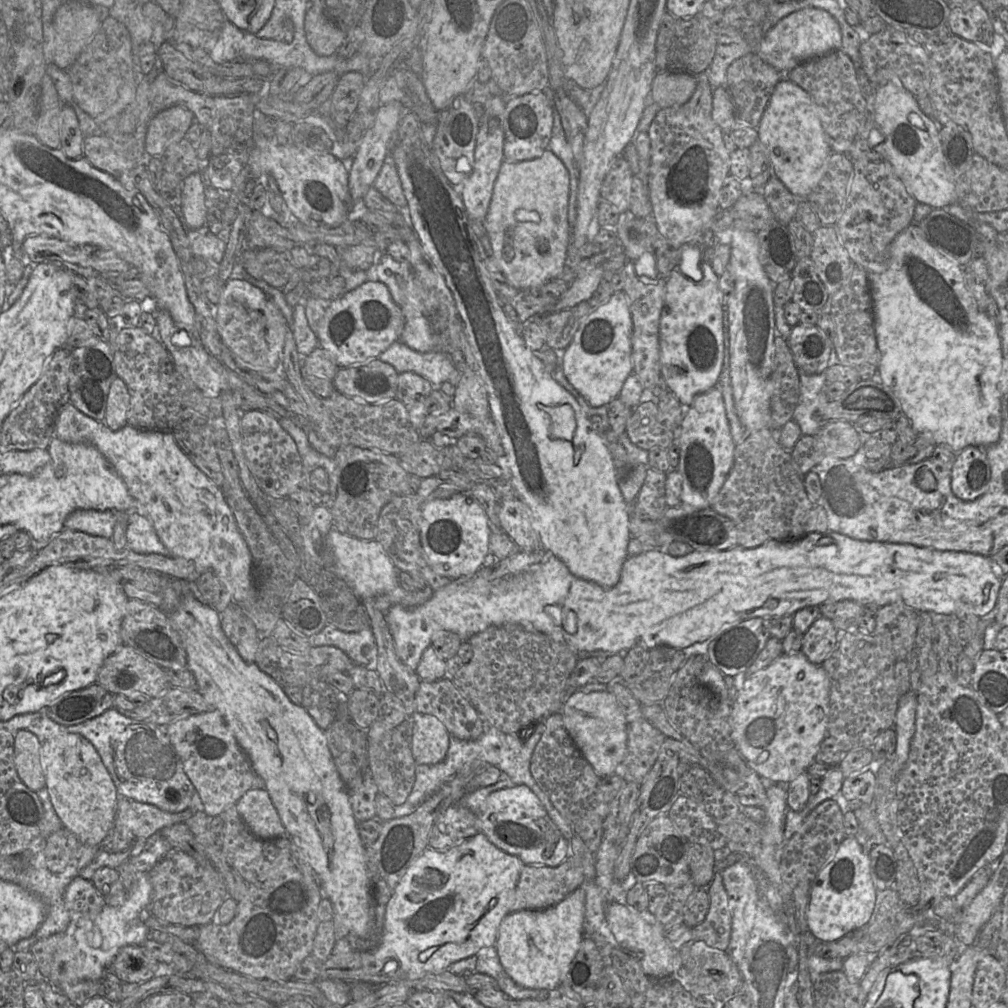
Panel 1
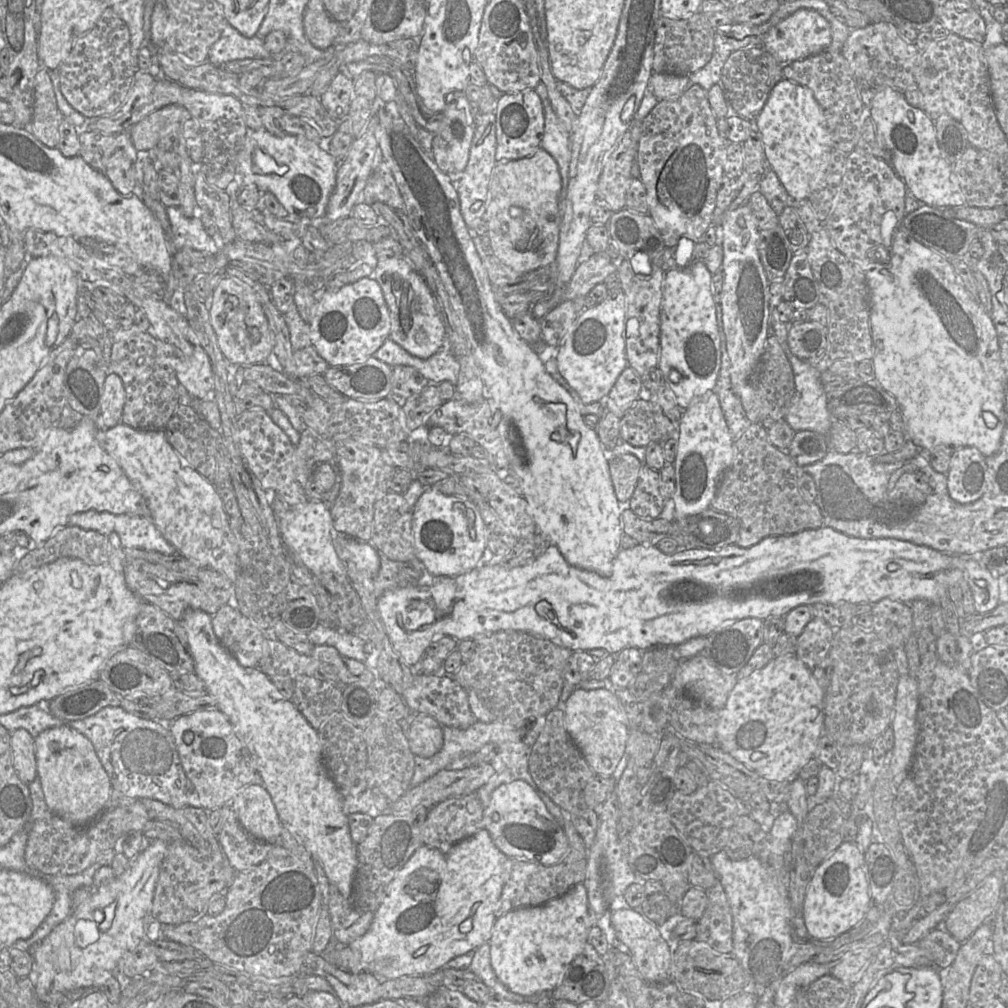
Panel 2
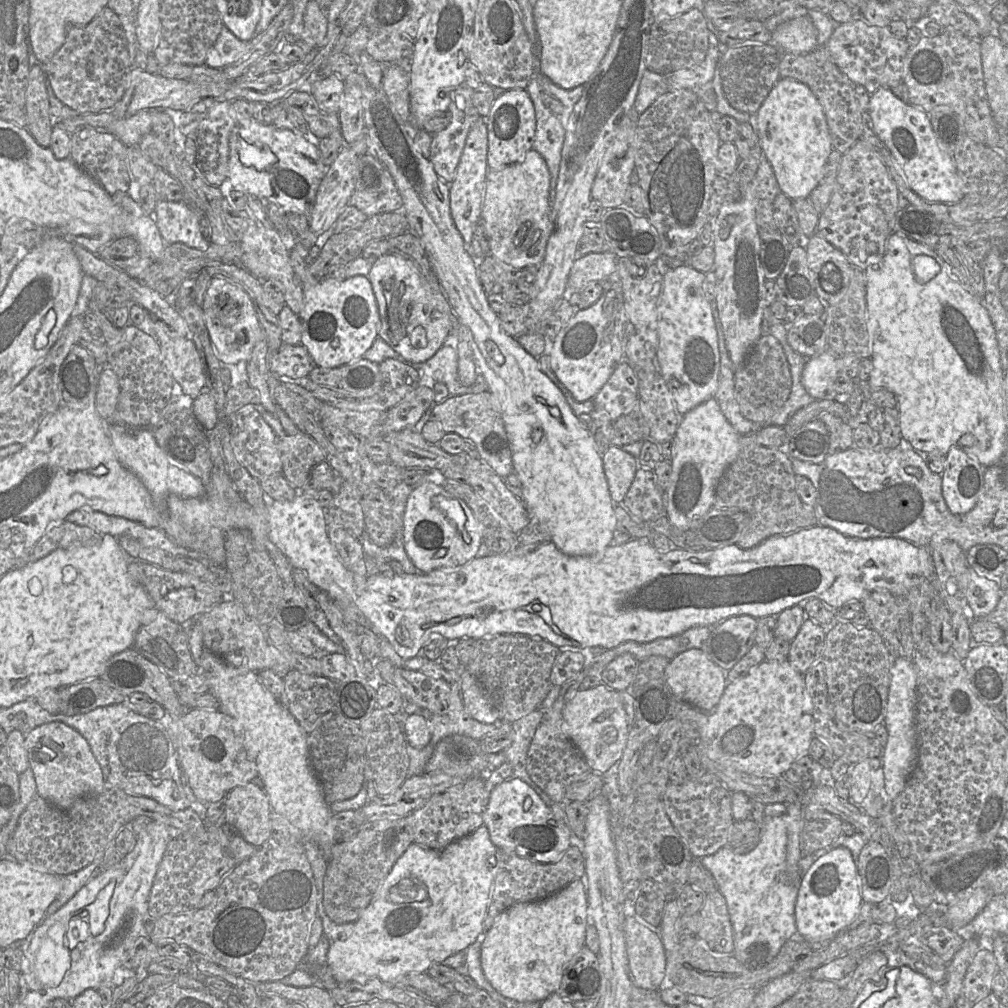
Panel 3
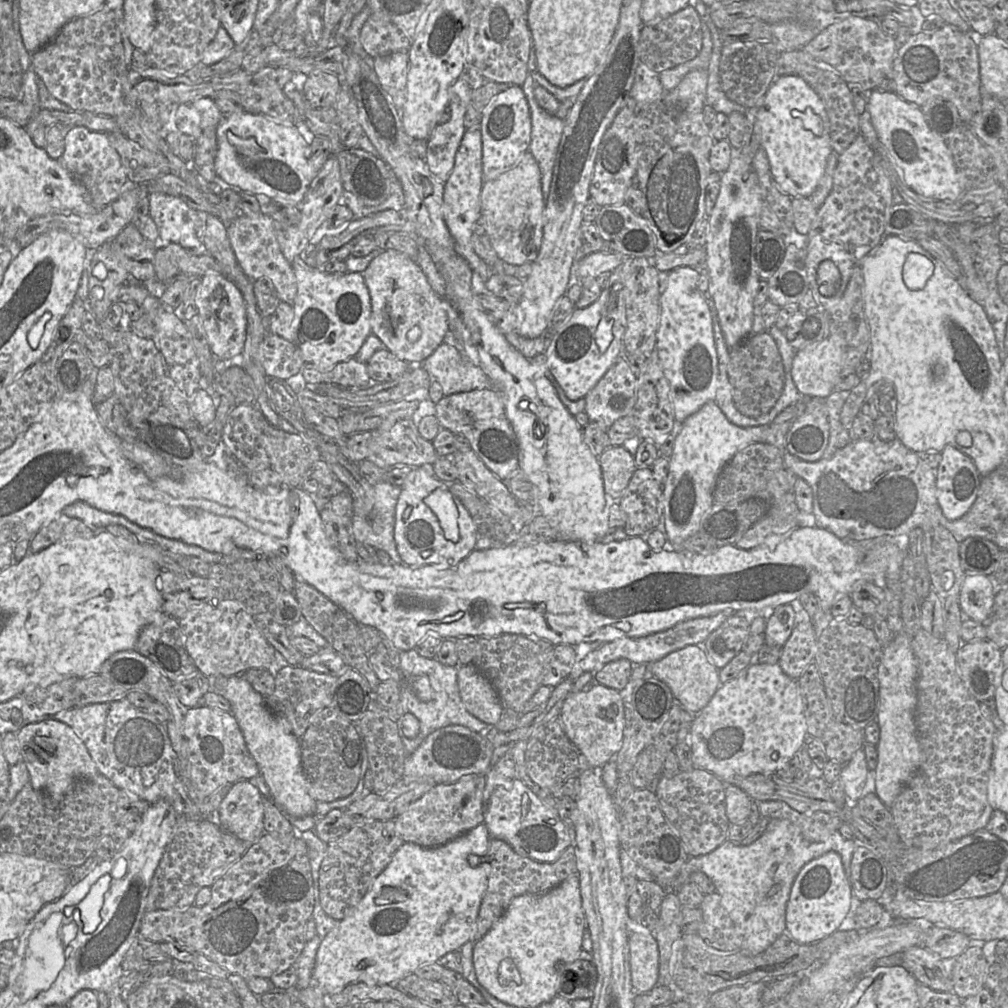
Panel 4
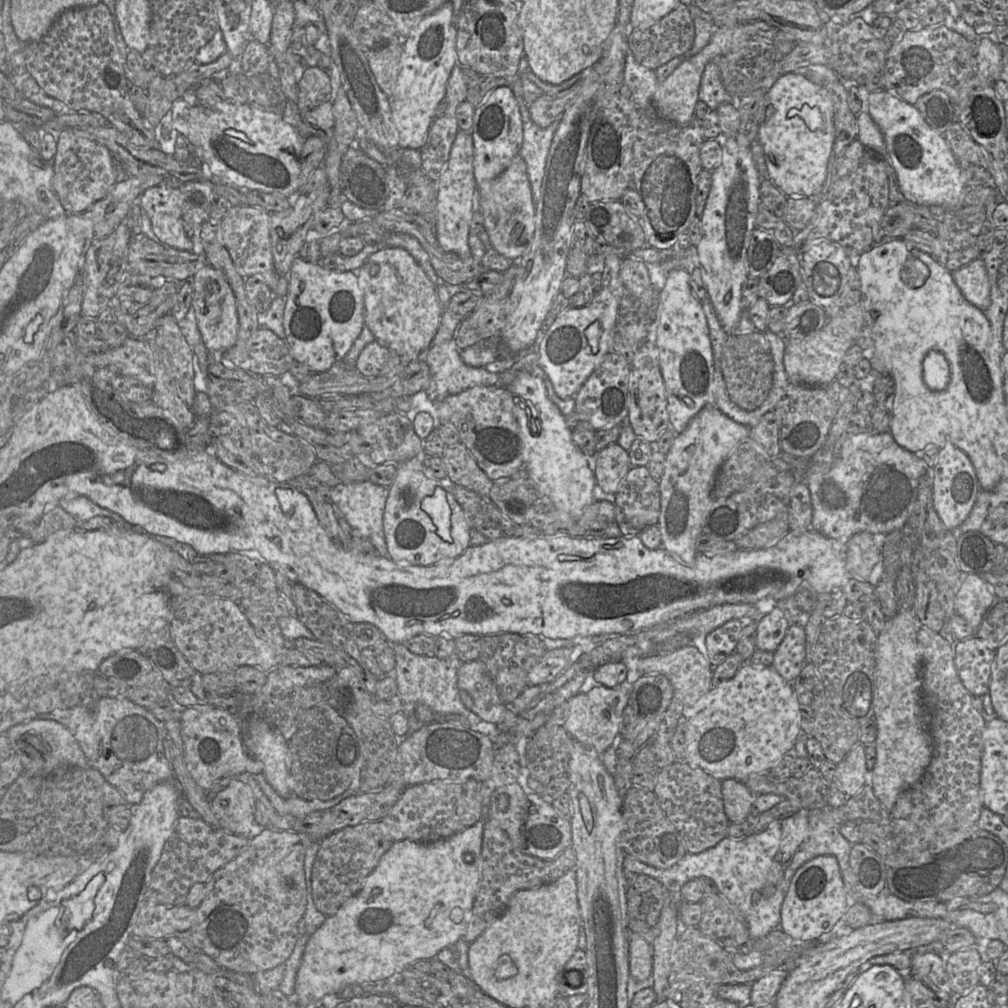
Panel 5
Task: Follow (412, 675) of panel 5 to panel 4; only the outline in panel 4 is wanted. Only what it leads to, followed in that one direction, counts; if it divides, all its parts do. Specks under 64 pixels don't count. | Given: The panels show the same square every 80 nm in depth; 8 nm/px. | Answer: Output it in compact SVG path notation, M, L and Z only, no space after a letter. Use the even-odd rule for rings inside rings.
M412 650L400 651L399 653L399 669L405 677L426 675L429 678L430 685L434 691L434 697L428 702L421 701L414 691L406 683L406 679L400 683L400 701L404 713L413 714L420 724L419 733L414 738L407 738L402 736L402 743L406 752L406 757L412 754L422 741L433 731L449 725L461 725L474 732L484 734L492 726L482 722L471 713L468 712L464 706L458 688L458 668L459 666L447 666L441 664L436 658L425 658Z

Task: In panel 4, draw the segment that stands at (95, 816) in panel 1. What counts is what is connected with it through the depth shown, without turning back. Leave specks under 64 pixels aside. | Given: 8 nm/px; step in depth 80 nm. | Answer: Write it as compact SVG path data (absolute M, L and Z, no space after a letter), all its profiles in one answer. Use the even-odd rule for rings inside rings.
M43 720L27 724L17 732L17 738L32 787L50 797L63 798L76 780L91 778L99 773L83 741L64 722Z

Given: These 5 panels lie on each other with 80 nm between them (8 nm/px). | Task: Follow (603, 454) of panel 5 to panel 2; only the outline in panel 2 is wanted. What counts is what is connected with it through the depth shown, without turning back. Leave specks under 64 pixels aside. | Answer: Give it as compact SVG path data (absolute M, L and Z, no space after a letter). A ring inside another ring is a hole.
M630 453L609 458L609 471L615 495L620 502L629 501L635 489L642 463Z

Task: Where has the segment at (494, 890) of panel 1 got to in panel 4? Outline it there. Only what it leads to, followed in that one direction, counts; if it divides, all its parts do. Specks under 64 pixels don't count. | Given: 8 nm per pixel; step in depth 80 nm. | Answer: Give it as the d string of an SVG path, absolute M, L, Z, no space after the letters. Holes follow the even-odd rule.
M483 823L477 825L470 831L450 840L449 842L435 847L423 847L415 843L404 842L394 853L387 867L375 878L367 893L360 902L328 932L322 939L316 954L315 966L313 969L313 985L318 987L325 995L341 991L349 984L363 982L370 985L395 984L398 980L428 963L435 963L447 954L461 948L466 942L471 941L476 931L476 921L482 898L486 892L491 866L486 861L485 855L489 849L490 834L487 826ZM475 854L480 857L480 863L473 866L469 863L468 857Z

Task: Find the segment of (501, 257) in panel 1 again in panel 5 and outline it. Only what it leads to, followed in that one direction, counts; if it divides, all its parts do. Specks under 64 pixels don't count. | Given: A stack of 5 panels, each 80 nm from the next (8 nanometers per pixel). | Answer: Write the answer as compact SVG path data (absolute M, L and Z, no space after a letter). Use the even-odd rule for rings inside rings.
M516 157L491 183L480 186L478 208L483 215L484 227L491 244L496 251L515 261L530 249L535 231L536 202L533 198L527 166L522 157Z

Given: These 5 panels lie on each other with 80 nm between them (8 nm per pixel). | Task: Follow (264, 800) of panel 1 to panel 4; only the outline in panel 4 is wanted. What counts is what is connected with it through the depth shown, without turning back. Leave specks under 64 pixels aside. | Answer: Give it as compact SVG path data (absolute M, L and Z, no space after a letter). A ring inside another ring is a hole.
M241 780L229 789L221 801L216 820L219 825L247 844L258 840L265 832L264 796L248 780Z

